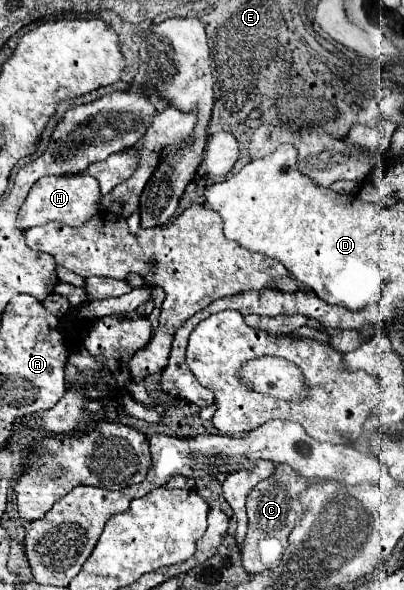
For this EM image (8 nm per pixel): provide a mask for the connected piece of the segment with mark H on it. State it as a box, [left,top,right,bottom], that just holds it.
[17,175,99,229]

